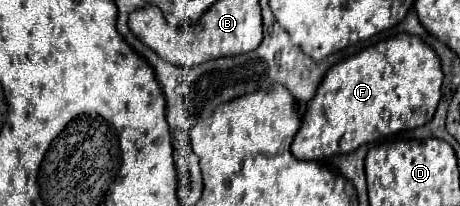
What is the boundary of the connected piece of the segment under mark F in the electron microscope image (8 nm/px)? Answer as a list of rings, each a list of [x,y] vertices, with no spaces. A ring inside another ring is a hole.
[[[399,34],[399,36],[381,41],[375,46],[367,47],[357,56],[335,64],[323,78],[317,88],[317,94],[307,104],[303,124],[291,144],[291,154],[297,160],[323,160],[333,154],[347,154],[367,144],[379,136],[389,136],[401,130],[413,130],[425,126],[439,104],[441,98],[441,60],[437,52],[427,46],[419,36]]]

